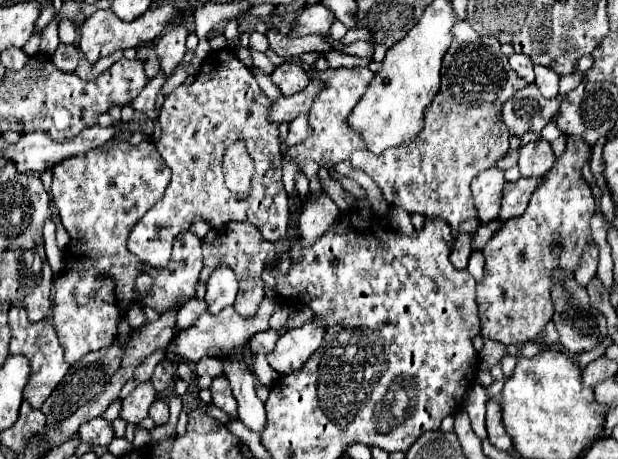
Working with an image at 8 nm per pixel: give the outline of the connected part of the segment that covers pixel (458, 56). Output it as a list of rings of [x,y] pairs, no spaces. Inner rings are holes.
[[[468,22],[456,24],[452,28],[452,34],[454,42],[446,52],[442,66],[442,86],[424,112],[424,128],[414,136],[414,140],[404,142],[396,148],[388,148],[380,156],[372,154],[370,150],[356,150],[350,156],[350,164],[358,170],[364,170],[378,184],[388,204],[398,206],[406,212],[418,212],[426,218],[442,218],[452,230],[474,234],[480,228],[480,220],[470,192],[470,182],[482,170],[494,168],[498,160],[508,154],[510,134],[506,126],[500,124],[498,112],[516,90],[525,88],[530,83],[516,76],[516,72],[508,64],[508,56],[500,52],[500,42],[496,42],[496,38],[480,38],[472,30],[472,26],[468,26]]]

